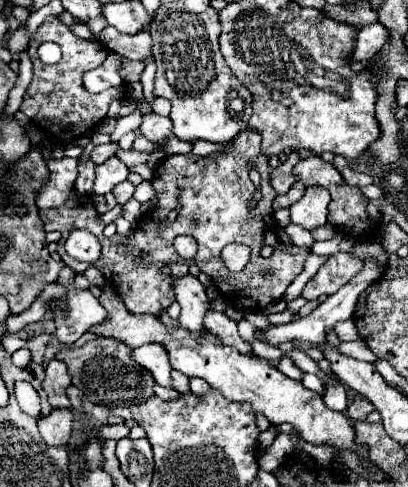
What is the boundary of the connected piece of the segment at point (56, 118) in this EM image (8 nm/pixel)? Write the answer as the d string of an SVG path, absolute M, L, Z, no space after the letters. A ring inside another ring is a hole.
M48 17L38 27L38 31L32 35L30 59L34 63L34 79L24 95L20 109L32 119L32 123L36 127L40 127L44 133L48 133L50 137L54 137L60 143L72 141L72 139L82 137L88 131L92 131L96 127L96 123L100 123L100 119L106 117L108 105L112 103L112 99L122 97L122 89L120 91L104 91L100 95L92 95L84 89L82 75L86 71L102 65L102 61L106 59L106 49L98 41L86 41L86 39L76 37L58 17ZM44 41L54 41L62 47L62 59L56 65L44 65L38 59L36 47Z

